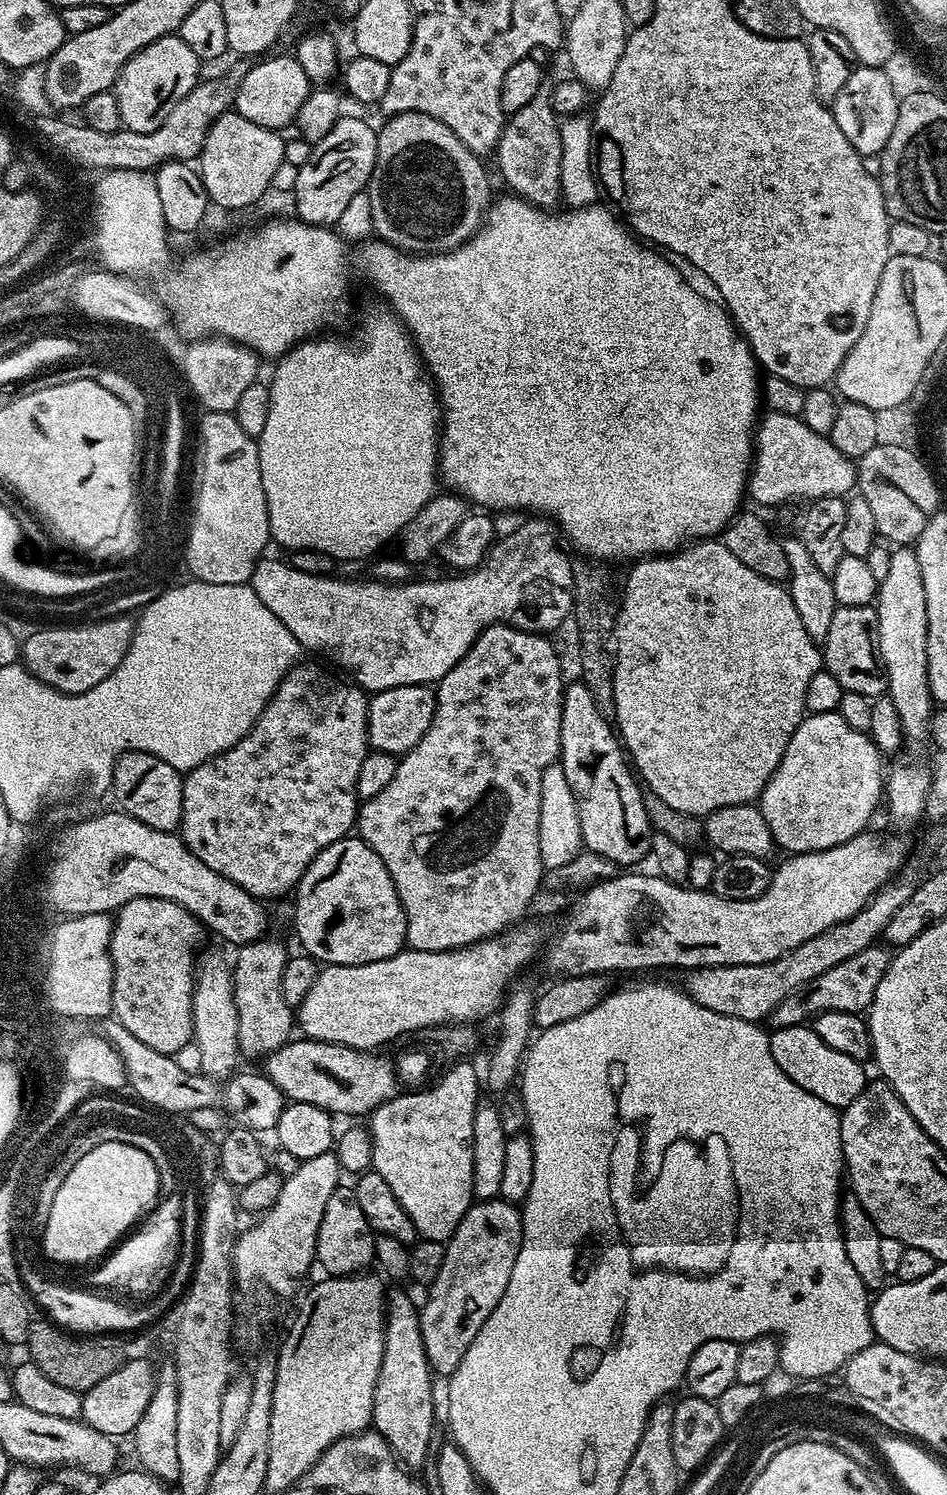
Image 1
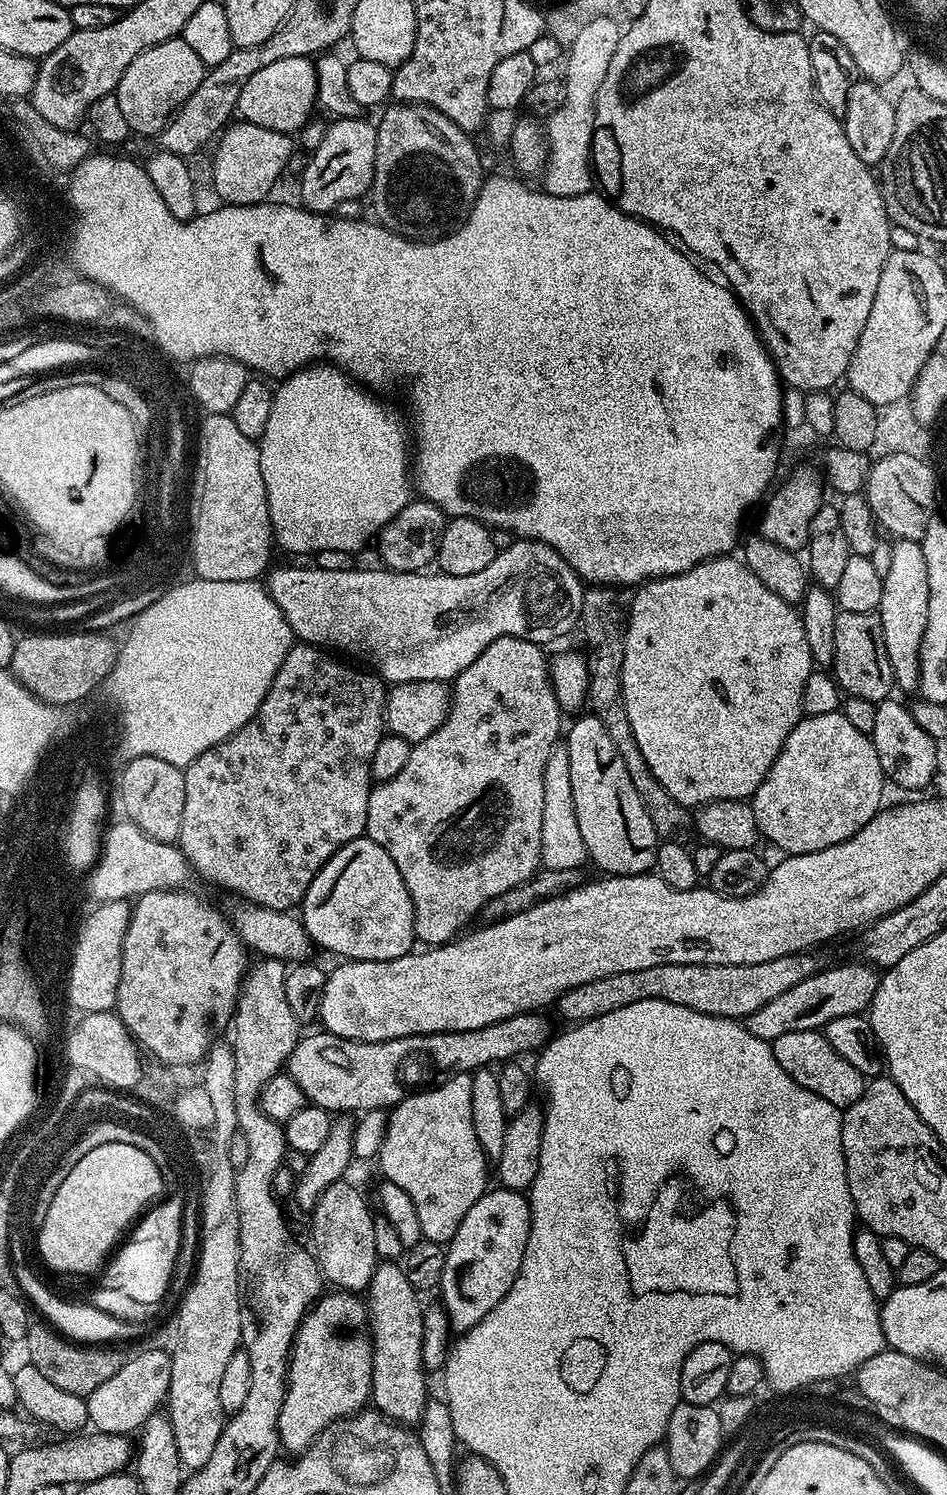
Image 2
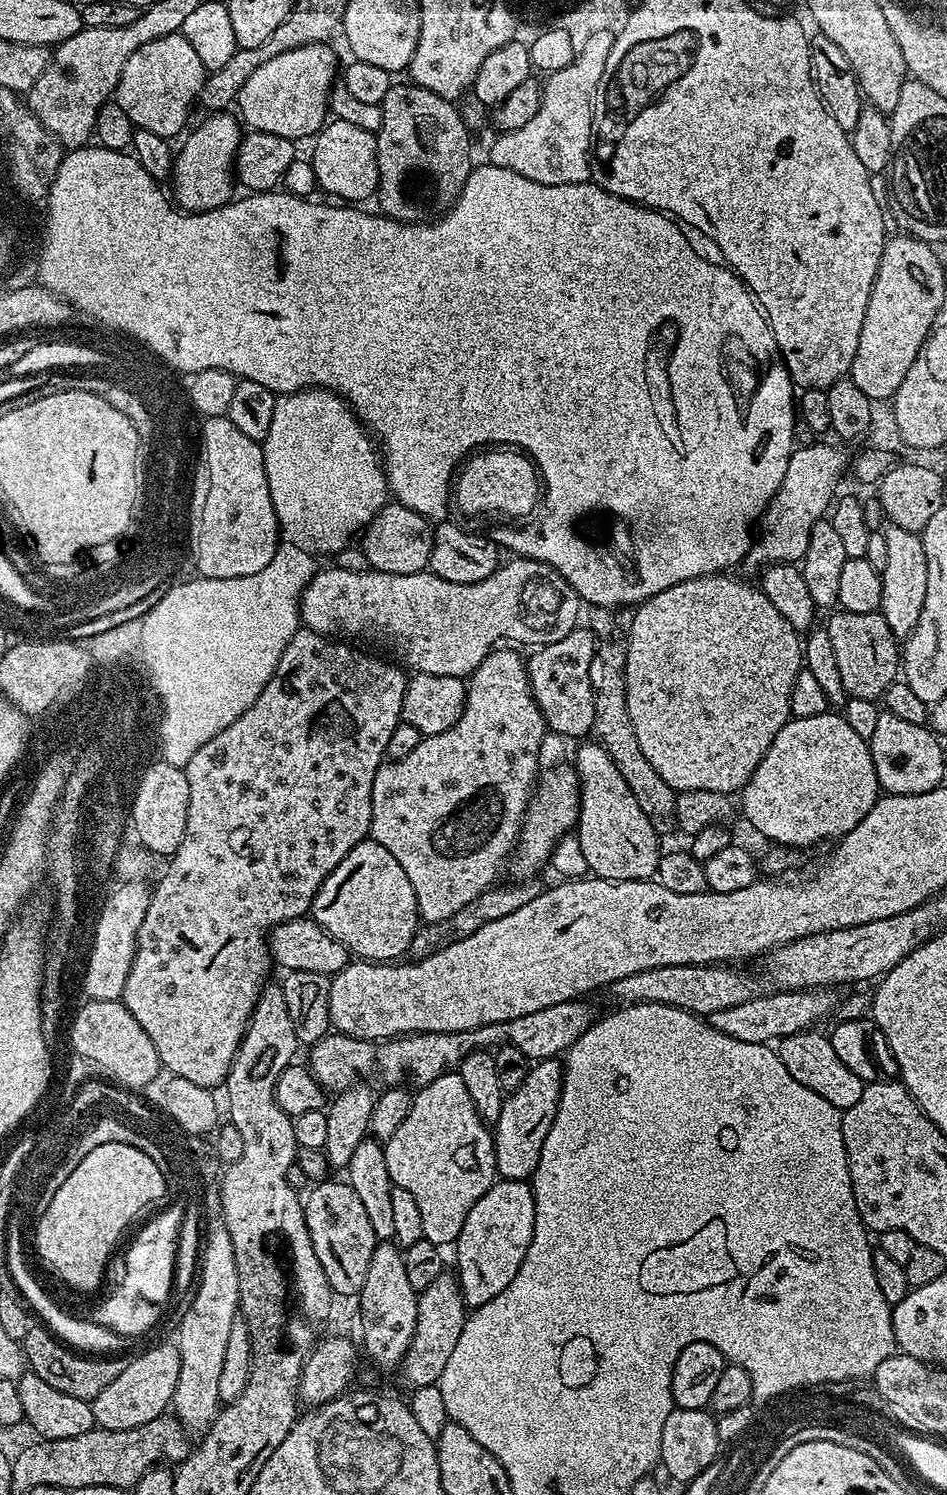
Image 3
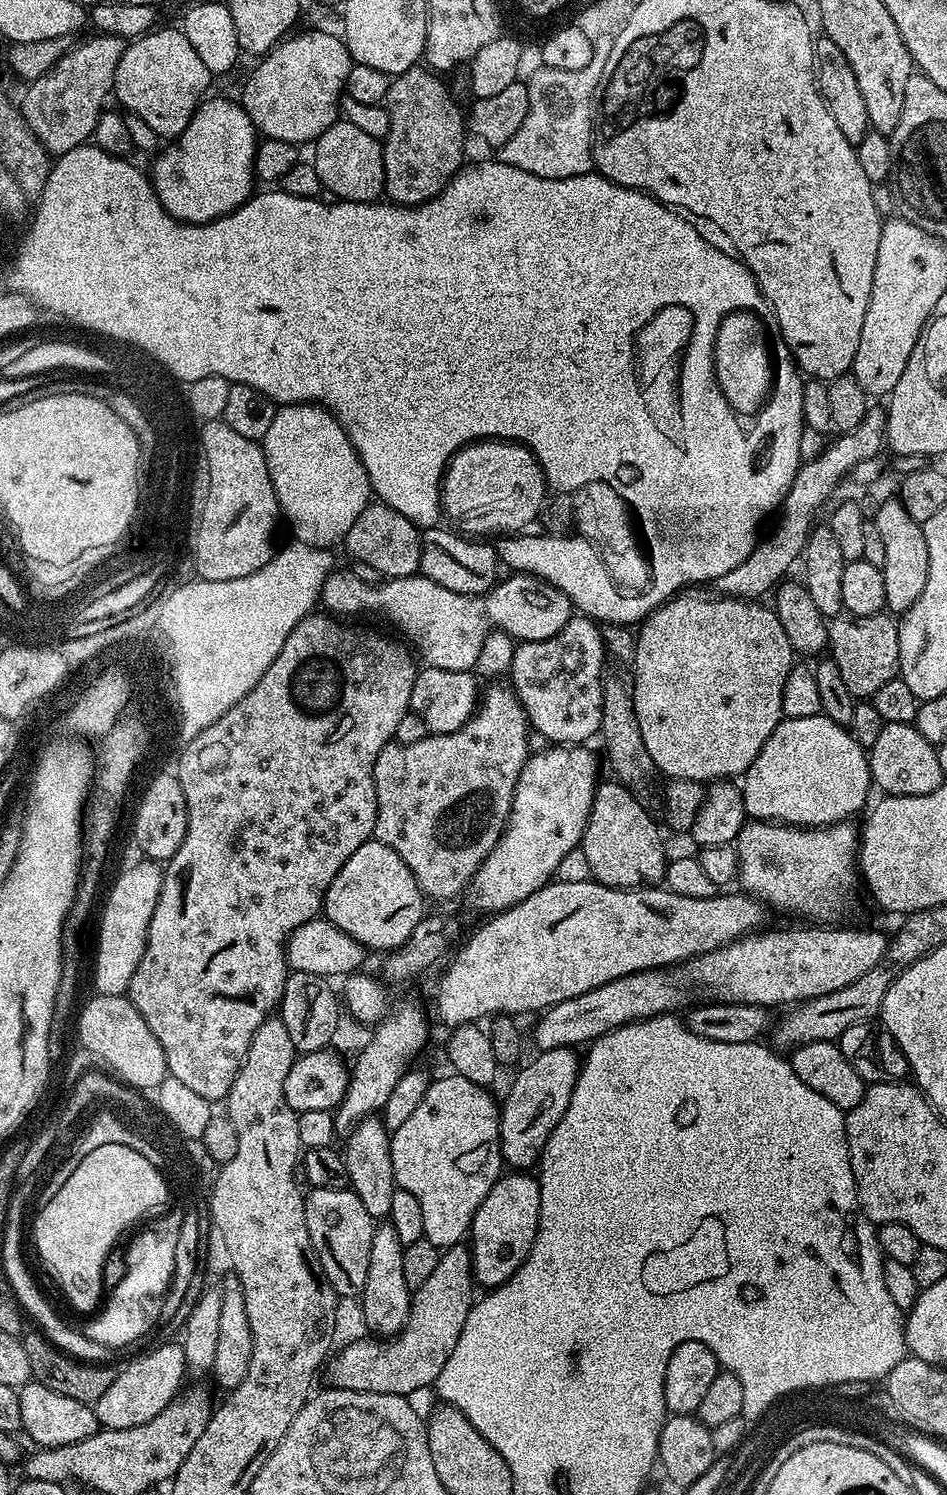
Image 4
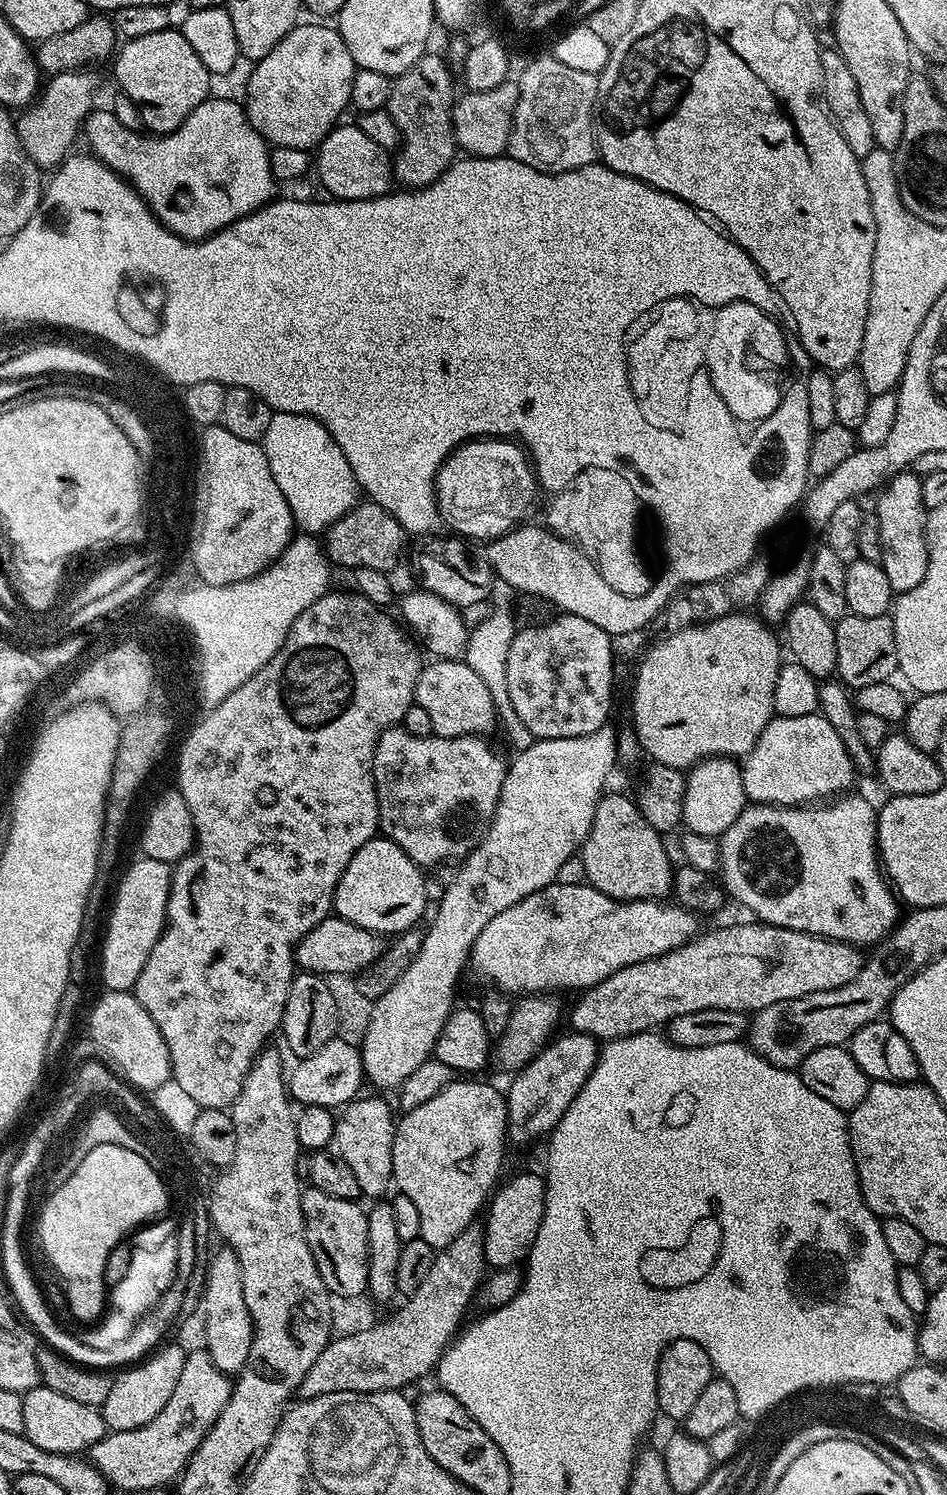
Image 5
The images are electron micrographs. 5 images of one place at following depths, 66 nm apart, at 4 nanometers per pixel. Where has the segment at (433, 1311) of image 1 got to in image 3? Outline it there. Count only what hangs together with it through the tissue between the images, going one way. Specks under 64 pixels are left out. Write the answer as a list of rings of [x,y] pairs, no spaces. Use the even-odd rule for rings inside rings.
[[[497,1179],[466,1216],[462,1234],[454,1245],[458,1262],[456,1276],[460,1282],[460,1293],[469,1309],[475,1310],[490,1302],[490,1298],[498,1298],[498,1294],[514,1282],[514,1274],[518,1274],[518,1266],[522,1266],[522,1258],[526,1258],[526,1250],[530,1250],[530,1238],[534,1238],[531,1183]]]

